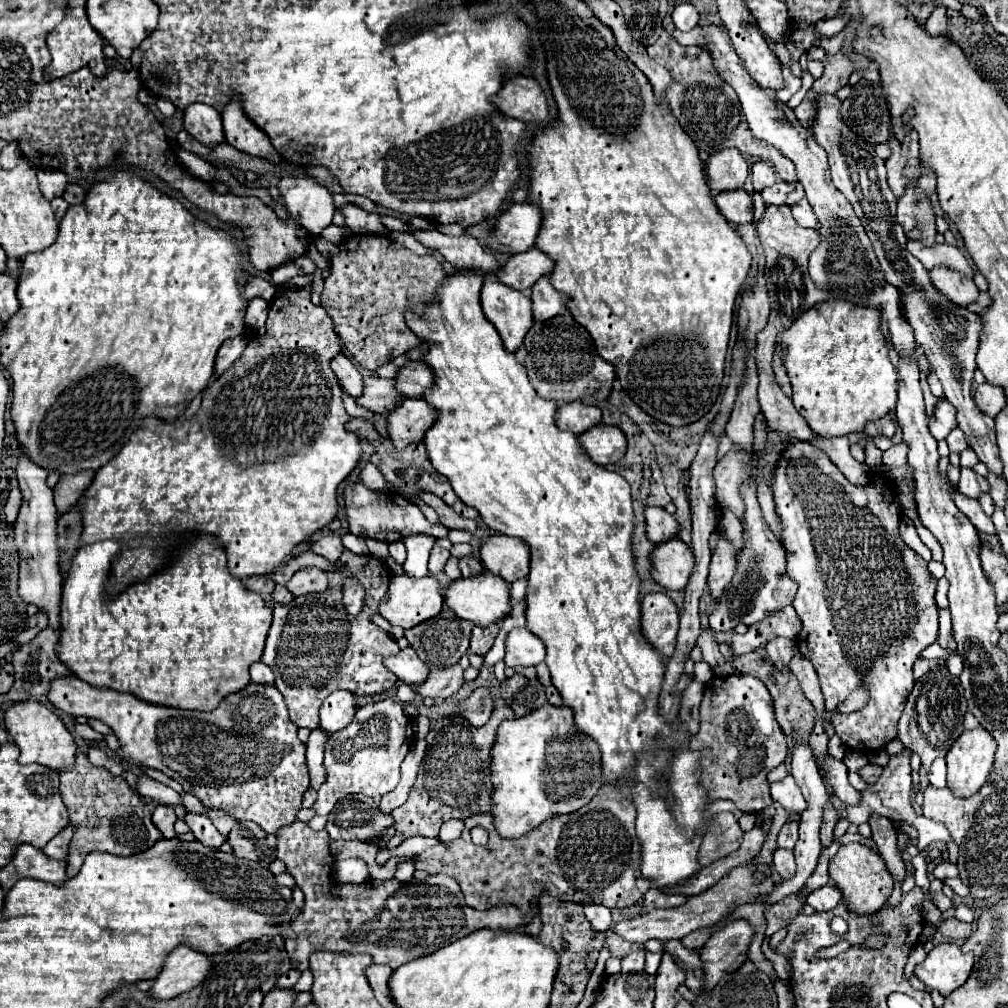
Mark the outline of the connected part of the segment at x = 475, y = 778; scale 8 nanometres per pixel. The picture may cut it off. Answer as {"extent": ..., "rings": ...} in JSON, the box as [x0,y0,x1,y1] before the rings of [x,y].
{"extent":[389,705,515,847],"rings":[[[503,705],[495,707],[487,725],[473,727],[463,717],[439,717],[427,733],[427,753],[419,765],[419,775],[411,787],[409,799],[403,807],[393,811],[395,835],[389,847],[399,847],[409,837],[437,837],[439,829],[449,819],[467,819],[477,813],[489,813],[491,809],[491,747],[497,727],[505,719],[515,719],[515,713]]]}

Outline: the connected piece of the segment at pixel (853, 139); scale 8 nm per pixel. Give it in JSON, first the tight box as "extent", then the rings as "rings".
{"extent":[813,95,1003,477],"rings":[[[821,95],[815,125],[813,125],[815,141],[827,151],[831,179],[835,187],[851,203],[855,215],[861,219],[865,233],[873,243],[873,251],[881,263],[887,283],[895,285],[899,293],[903,293],[903,307],[907,313],[907,321],[915,331],[915,339],[919,347],[923,349],[923,353],[927,353],[927,361],[931,369],[937,373],[939,381],[943,383],[945,399],[957,409],[957,427],[965,433],[967,445],[977,453],[979,461],[987,465],[989,473],[1003,477],[1003,463],[999,459],[999,449],[995,443],[995,421],[989,415],[983,415],[971,397],[973,373],[977,369],[975,355],[979,347],[981,317],[943,297],[943,293],[939,293],[933,287],[927,269],[921,265],[921,261],[907,251],[905,231],[895,221],[897,199],[893,197],[891,189],[887,189],[885,163],[875,155],[873,145],[867,145],[851,129],[847,129],[847,125],[843,125],[839,117],[839,109],[841,109],[841,101],[835,95]]]}

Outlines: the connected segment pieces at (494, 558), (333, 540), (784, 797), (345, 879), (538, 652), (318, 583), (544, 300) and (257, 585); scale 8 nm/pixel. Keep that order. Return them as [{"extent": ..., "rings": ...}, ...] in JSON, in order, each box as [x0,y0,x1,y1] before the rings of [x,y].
[{"extent":[481,535,529,583],"rings":[[[491,535],[481,545],[481,563],[493,575],[503,577],[507,583],[513,583],[529,573],[529,547],[507,535]]]},{"extent":[311,537,343,561],"rings":[[[321,537],[319,541],[311,543],[311,551],[325,557],[327,561],[337,561],[343,553],[343,545],[339,537]]]},{"extent":[771,775,807,813],"rings":[[[787,775],[779,783],[771,783],[771,797],[773,797],[773,801],[777,801],[787,811],[803,813],[803,809],[807,807],[807,803],[803,801],[801,789],[791,775]]]},{"extent":[335,859,369,883],"rings":[[[345,859],[335,863],[335,877],[339,883],[363,883],[369,877],[369,867],[363,859]]]},{"extent":[505,627,545,667],"rings":[[[515,627],[505,639],[505,665],[529,667],[539,665],[545,659],[545,645],[527,627]]]},{"extent":[285,569,329,597],"rings":[[[301,569],[297,571],[285,585],[295,597],[297,595],[307,595],[307,593],[321,593],[321,591],[327,591],[329,589],[329,583],[327,583],[327,573],[321,571],[321,569]]]},{"extent":[531,277,567,323],"rings":[[[541,277],[531,287],[531,301],[533,301],[533,319],[539,323],[567,311],[565,307],[567,297],[549,285],[549,277]]]},{"extent":[245,575,275,603],"rings":[[[261,575],[249,577],[249,579],[245,579],[245,587],[253,593],[259,593],[265,603],[271,603],[271,593],[275,589],[275,583],[271,577],[261,577]]]}]

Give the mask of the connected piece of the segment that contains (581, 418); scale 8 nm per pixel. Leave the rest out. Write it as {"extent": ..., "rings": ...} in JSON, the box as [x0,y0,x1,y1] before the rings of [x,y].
{"extent":[555,401,601,435],"rings":[[[581,401],[559,405],[555,423],[563,431],[571,431],[575,435],[585,433],[587,429],[601,423],[601,409],[595,405],[583,405]]]}

